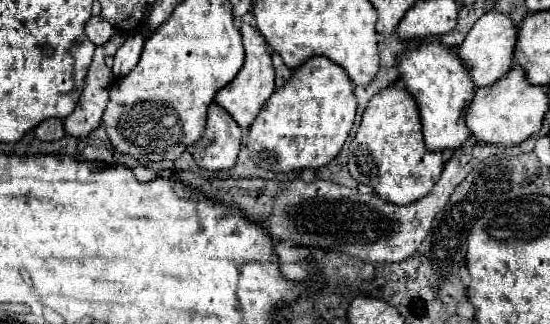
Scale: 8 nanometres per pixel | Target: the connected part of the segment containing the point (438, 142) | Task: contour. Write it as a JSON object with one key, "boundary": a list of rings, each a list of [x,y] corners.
{"boundary":[[[433,41],[419,45],[413,51],[401,53],[397,67],[401,73],[401,81],[405,83],[407,91],[413,95],[419,107],[419,119],[427,149],[445,151],[461,147],[471,135],[465,125],[465,111],[467,111],[467,101],[471,101],[475,91],[461,59],[441,43]]]}

